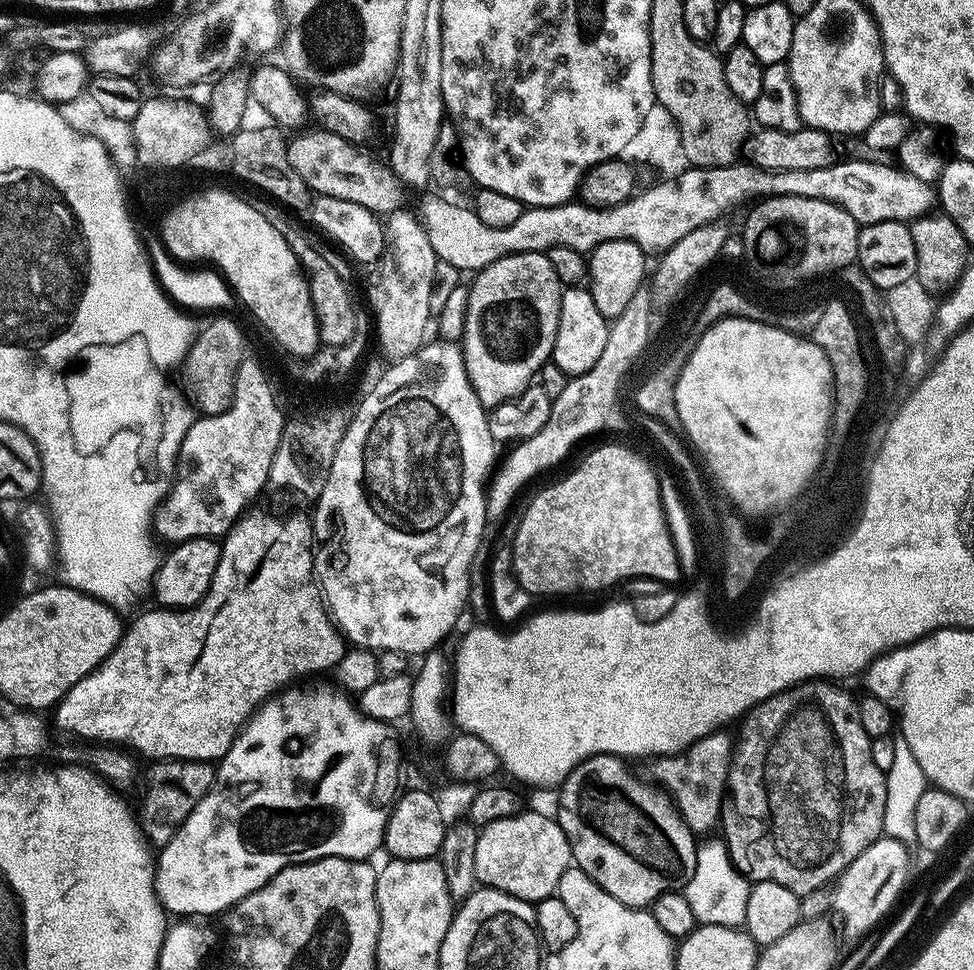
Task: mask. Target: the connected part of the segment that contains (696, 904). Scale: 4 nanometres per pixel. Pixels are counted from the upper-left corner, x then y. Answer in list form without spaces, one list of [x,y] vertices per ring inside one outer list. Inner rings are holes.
[[[723,839],[708,840],[696,849],[696,865],[690,882],[683,888],[690,910],[694,910],[700,924],[717,924],[727,928],[740,928],[746,918],[746,898],[750,884],[732,864],[728,845]]]

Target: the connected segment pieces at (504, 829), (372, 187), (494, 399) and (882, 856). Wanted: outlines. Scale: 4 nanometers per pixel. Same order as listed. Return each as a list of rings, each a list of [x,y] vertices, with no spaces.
[[[522,810],[516,816],[498,818],[498,822],[490,822],[485,828],[479,829],[479,834],[478,850],[474,850],[477,881],[489,888],[498,888],[519,900],[535,902],[555,896],[562,874],[566,874],[566,870],[573,863],[570,842],[560,823],[551,815],[543,816],[540,812]]]
[[[323,130],[300,132],[288,140],[288,161],[302,178],[302,182],[313,193],[322,196],[342,198],[346,202],[358,202],[366,210],[377,214],[389,214],[399,209],[402,183],[392,173],[389,165],[379,164],[372,156],[367,156],[363,147],[349,142],[339,134]]]
[[[523,252],[498,258],[498,262],[490,262],[490,266],[475,273],[473,280],[476,281],[471,282],[468,289],[462,351],[472,389],[484,403],[485,409],[491,410],[502,401],[511,400],[523,392],[533,383],[540,368],[550,360],[554,338],[558,334],[562,285],[558,274],[554,274],[554,266],[550,266],[543,252]]]
[[[881,838],[876,840],[850,866],[844,869],[834,881],[831,889],[831,911],[840,919],[840,928],[848,940],[860,942],[869,935],[868,931],[891,910],[908,880],[908,867],[912,860],[908,857],[909,845],[901,840]]]

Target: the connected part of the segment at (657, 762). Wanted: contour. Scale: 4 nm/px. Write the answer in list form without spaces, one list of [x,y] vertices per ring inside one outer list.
[[[717,730],[681,752],[672,756],[658,756],[651,761],[651,779],[667,793],[676,811],[694,834],[708,832],[712,827],[715,829],[720,819],[720,809],[724,807],[728,771],[734,751],[733,737],[728,737],[724,732],[726,731]]]

